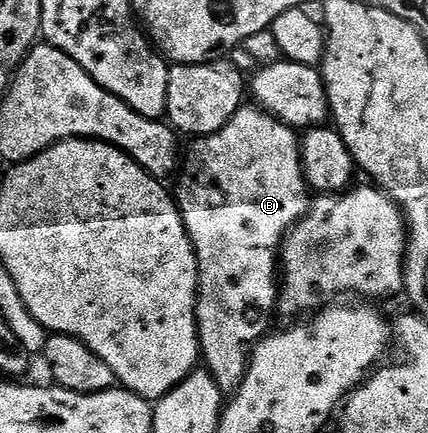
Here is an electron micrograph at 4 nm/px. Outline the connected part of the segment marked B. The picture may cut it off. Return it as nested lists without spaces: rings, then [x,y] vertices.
[[[245,104],[241,106],[240,111],[236,113],[236,115],[225,124],[224,127],[221,128],[218,132],[214,132],[213,134],[209,134],[207,136],[201,137],[199,140],[193,141],[196,142],[192,146],[192,151],[188,154],[188,163],[184,166],[184,175],[180,178],[180,183],[177,184],[176,190],[174,186],[174,197],[176,199],[176,205],[180,207],[180,215],[182,216],[182,220],[184,221],[184,227],[186,228],[186,232],[188,233],[188,238],[192,242],[192,248],[196,252],[196,263],[198,264],[198,272],[200,273],[200,289],[196,296],[196,330],[200,333],[200,352],[202,355],[203,365],[206,367],[209,374],[211,374],[213,380],[218,384],[218,388],[220,389],[220,393],[225,396],[231,396],[235,394],[236,389],[240,387],[242,384],[242,380],[246,376],[246,372],[248,371],[248,359],[250,357],[250,348],[255,346],[257,342],[260,341],[261,338],[265,337],[269,333],[270,327],[268,325],[272,322],[272,313],[276,310],[276,286],[278,290],[278,251],[282,245],[282,239],[285,234],[288,233],[289,230],[292,229],[293,226],[296,225],[297,222],[300,221],[301,218],[304,217],[305,214],[308,213],[308,207],[310,205],[310,197],[308,198],[308,194],[310,195],[310,187],[304,177],[304,160],[302,157],[302,142],[298,137],[296,138],[297,131],[293,129],[293,127],[288,126],[285,122],[280,122],[276,119],[273,114],[269,114],[266,110],[261,110],[259,106],[255,104]]]

